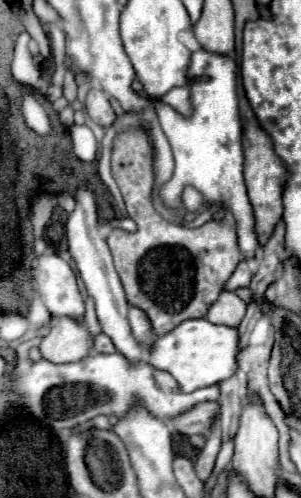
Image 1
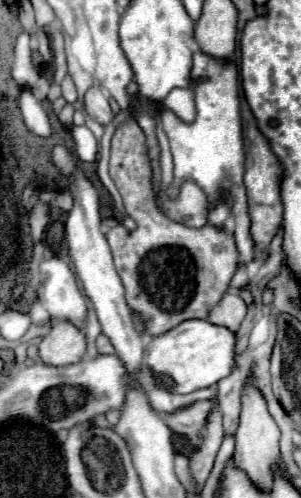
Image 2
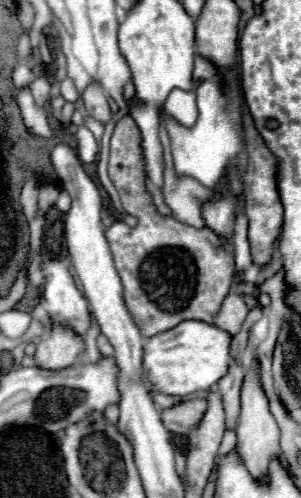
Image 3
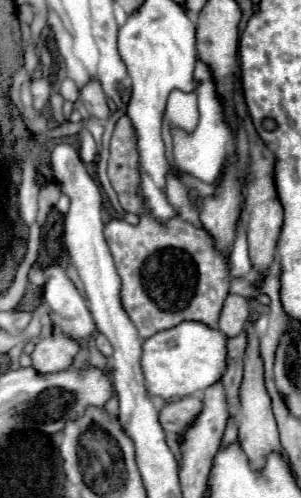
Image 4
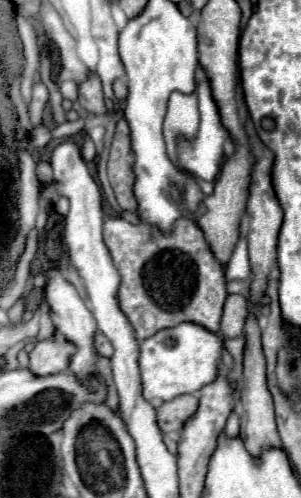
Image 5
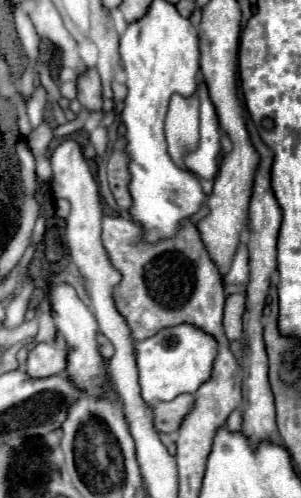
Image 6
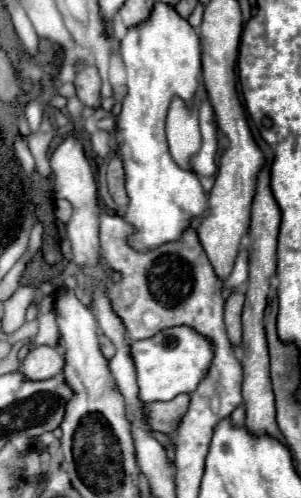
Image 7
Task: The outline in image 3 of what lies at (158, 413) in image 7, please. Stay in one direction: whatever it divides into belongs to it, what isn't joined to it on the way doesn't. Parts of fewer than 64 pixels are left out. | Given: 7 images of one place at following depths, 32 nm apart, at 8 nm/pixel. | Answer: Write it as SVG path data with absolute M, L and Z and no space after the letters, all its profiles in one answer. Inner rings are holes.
M190 398L184 402L178 402L166 410L162 410L162 424L168 432L184 434L188 436L192 428L200 422L200 416L204 414L204 398Z

